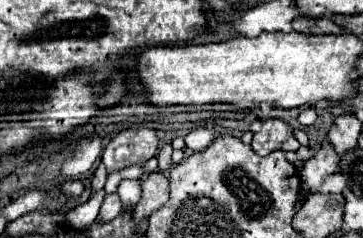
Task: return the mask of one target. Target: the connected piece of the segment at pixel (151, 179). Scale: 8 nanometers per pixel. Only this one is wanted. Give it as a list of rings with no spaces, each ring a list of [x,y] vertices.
[[[154,171],[146,179],[142,179],[142,197],[134,207],[136,221],[154,213],[154,209],[160,209],[169,199],[169,192],[169,180],[160,171]]]

